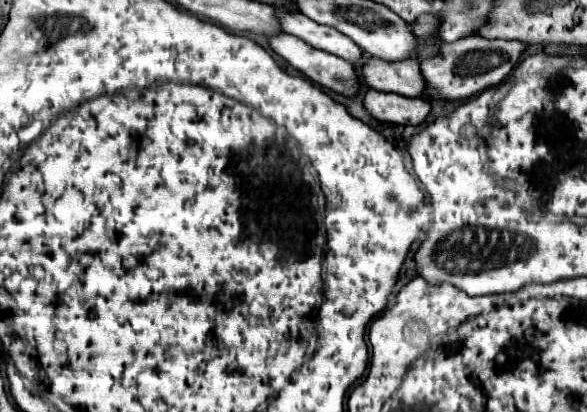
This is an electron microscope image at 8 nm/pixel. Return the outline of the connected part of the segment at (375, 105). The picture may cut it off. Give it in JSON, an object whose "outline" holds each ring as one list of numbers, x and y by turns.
{"outline":[[368,89,364,97,364,109,378,121,398,125,420,125,430,113,430,101]]}

